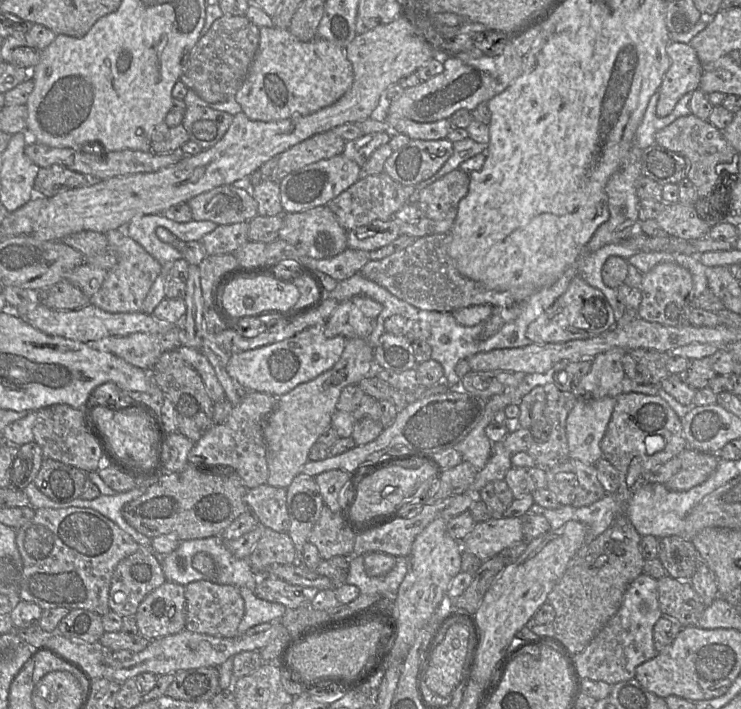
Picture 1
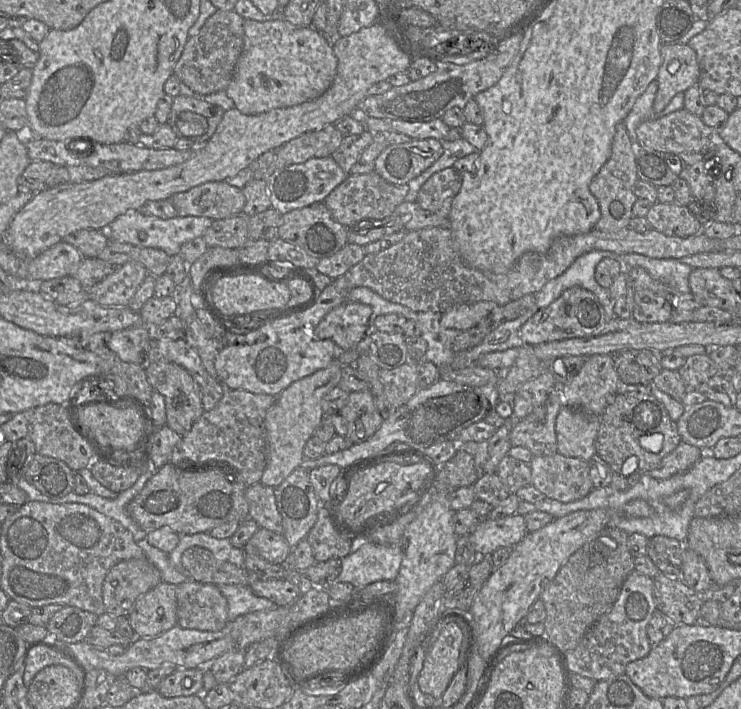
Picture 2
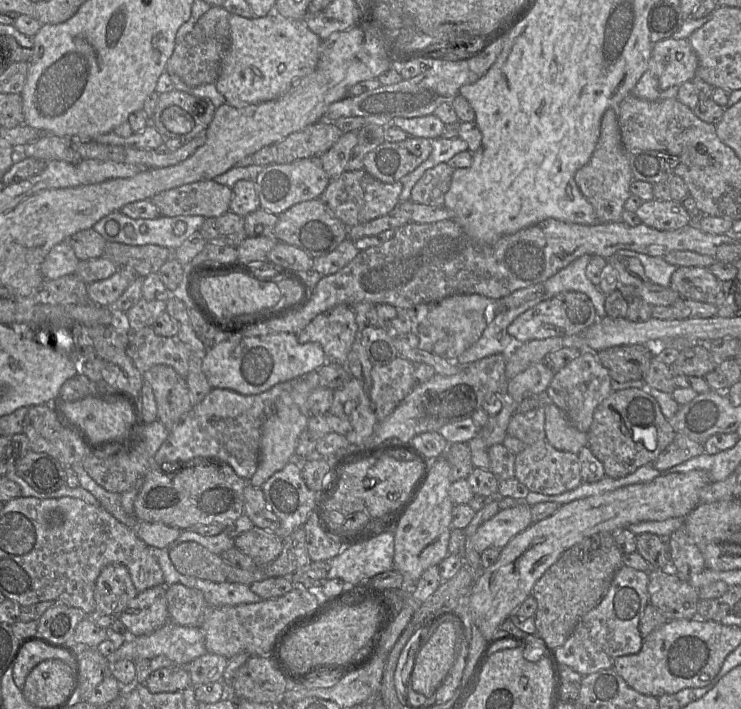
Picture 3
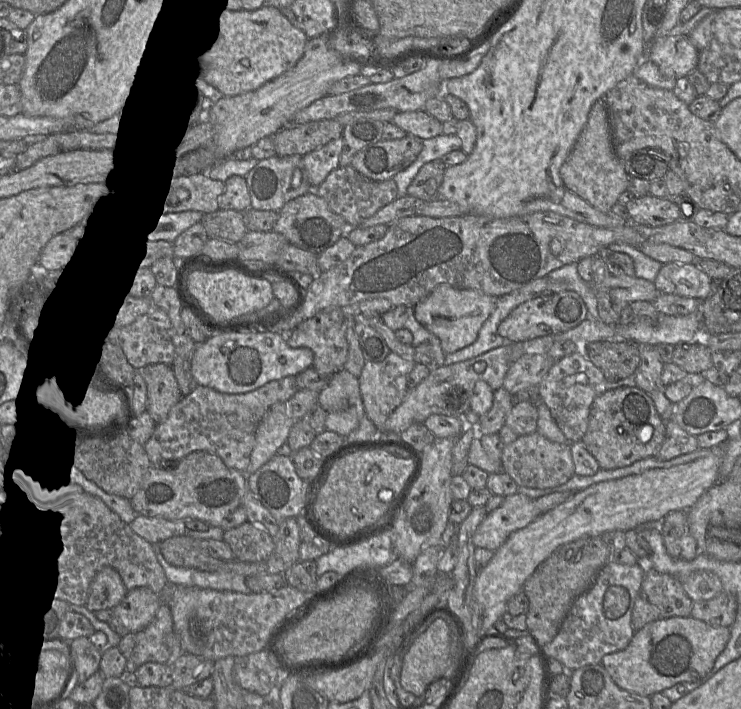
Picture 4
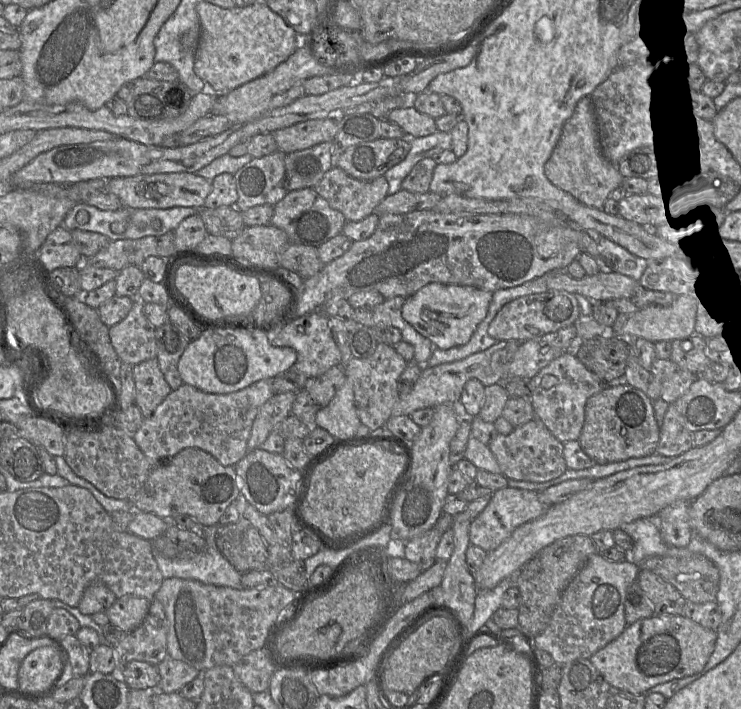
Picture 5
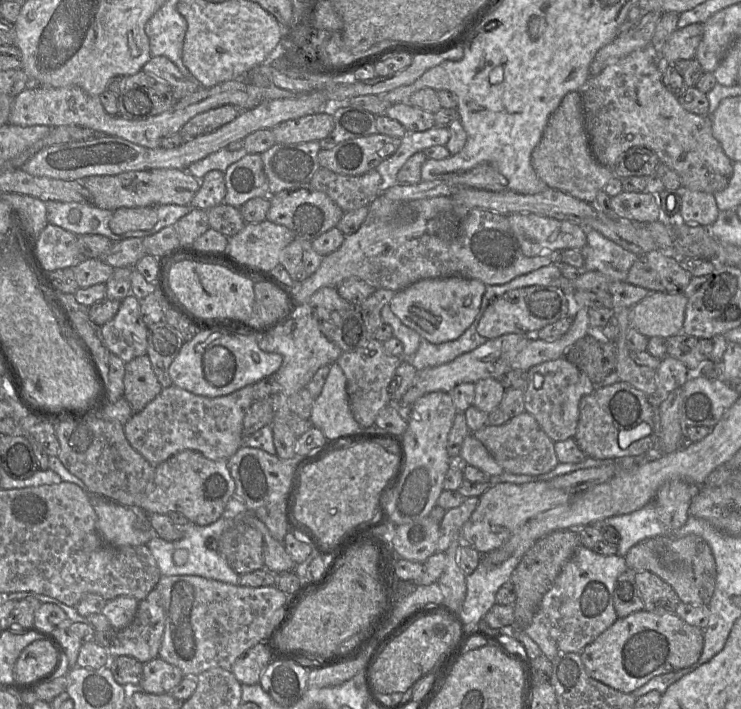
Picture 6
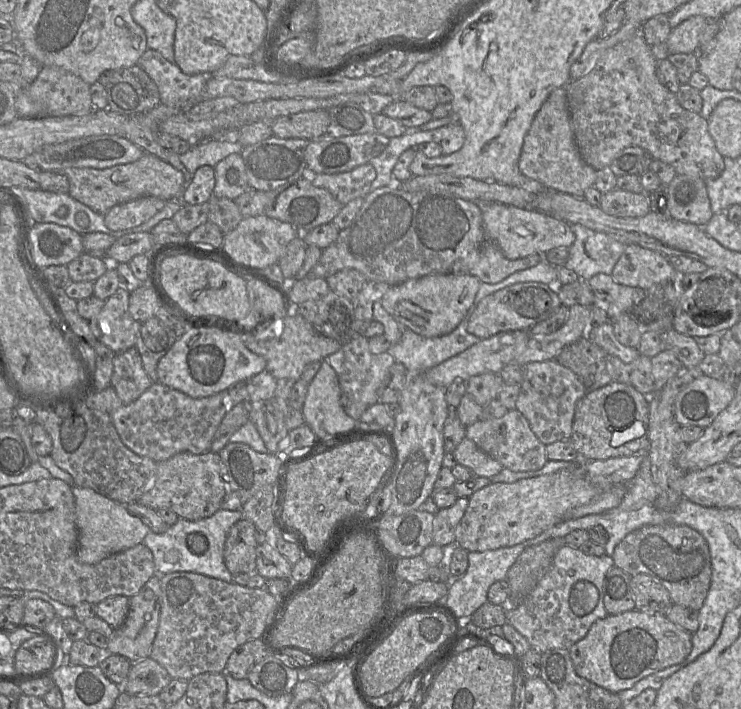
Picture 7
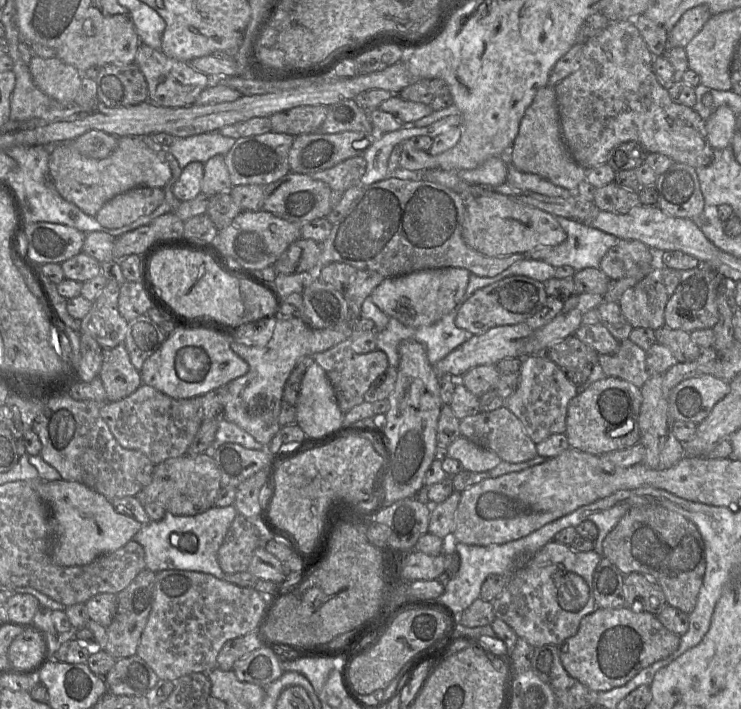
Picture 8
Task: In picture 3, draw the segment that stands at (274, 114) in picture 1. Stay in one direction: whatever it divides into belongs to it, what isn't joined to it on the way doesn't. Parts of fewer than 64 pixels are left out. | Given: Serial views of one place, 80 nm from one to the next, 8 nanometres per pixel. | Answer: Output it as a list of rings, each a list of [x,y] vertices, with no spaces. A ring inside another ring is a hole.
[[[275,12],[251,19],[231,14],[229,25],[230,45],[214,85],[226,103],[235,108],[279,98],[317,67],[322,40],[303,21],[285,18]]]

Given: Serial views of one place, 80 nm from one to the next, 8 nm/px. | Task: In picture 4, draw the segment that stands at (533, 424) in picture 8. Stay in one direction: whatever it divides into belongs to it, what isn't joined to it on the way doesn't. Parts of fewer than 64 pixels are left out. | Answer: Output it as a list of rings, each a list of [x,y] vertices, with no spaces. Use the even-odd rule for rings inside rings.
[[[579,353],[553,362],[548,373],[538,385],[540,400],[547,405],[567,442],[581,441],[589,423],[593,401],[607,391],[607,380],[602,371]]]

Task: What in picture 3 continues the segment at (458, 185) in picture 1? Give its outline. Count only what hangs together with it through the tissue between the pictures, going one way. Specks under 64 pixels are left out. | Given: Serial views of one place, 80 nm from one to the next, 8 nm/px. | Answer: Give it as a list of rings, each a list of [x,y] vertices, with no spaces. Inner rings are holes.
[[[447,163],[428,169],[412,188],[410,200],[417,204],[445,206],[445,194],[450,188],[454,170]]]

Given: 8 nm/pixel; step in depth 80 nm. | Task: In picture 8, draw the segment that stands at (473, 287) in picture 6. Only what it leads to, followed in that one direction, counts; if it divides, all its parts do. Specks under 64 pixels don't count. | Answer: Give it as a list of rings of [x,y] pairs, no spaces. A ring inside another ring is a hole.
[[[448,267],[384,278],[369,297],[387,316],[402,324],[409,327],[427,326],[456,312],[464,301],[470,274],[470,271],[463,268]]]

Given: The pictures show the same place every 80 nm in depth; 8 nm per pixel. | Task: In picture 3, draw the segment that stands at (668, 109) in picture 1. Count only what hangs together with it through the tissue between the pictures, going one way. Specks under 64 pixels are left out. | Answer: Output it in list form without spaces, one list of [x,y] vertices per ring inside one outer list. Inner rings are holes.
[[[667,38],[653,44],[649,69],[656,76],[660,90],[680,86],[697,75],[698,57],[687,39]]]

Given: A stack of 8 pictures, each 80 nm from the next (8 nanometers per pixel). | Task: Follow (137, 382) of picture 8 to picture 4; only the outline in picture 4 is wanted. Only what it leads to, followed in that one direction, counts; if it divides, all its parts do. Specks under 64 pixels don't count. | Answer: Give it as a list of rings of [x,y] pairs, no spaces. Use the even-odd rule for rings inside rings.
[[[157,363],[139,370],[147,387],[146,412],[156,422],[163,422],[171,408],[182,398],[177,380],[171,366]]]

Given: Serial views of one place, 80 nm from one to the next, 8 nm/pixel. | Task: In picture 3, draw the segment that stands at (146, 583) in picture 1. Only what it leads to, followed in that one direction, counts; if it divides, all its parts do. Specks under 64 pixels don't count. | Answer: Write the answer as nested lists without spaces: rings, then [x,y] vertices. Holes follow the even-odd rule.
[[[122,564],[107,565],[95,582],[95,615],[118,619],[137,595],[128,569]]]

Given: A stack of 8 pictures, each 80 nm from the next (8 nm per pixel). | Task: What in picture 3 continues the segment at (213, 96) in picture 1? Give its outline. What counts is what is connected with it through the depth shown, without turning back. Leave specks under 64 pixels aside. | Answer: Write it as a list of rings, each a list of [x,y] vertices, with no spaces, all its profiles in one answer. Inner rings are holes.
[[[212,6],[198,19],[185,38],[176,40],[166,70],[178,75],[190,87],[215,84],[220,74],[222,59],[230,45],[230,15],[223,7]]]

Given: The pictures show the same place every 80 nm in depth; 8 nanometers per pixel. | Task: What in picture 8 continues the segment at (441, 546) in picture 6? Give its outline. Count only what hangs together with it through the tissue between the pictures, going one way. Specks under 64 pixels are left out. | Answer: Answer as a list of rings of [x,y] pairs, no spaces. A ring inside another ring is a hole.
[[[454,491],[445,501],[431,505],[429,532],[445,541],[453,537],[455,513],[460,501],[460,492]]]

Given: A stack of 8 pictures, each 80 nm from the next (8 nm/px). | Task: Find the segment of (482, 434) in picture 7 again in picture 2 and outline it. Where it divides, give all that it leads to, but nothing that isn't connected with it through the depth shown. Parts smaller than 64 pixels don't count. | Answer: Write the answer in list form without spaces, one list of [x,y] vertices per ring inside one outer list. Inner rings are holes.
[[[559,452],[549,456],[533,456],[531,485],[547,498],[563,503],[580,500],[594,488],[588,462],[567,457]]]

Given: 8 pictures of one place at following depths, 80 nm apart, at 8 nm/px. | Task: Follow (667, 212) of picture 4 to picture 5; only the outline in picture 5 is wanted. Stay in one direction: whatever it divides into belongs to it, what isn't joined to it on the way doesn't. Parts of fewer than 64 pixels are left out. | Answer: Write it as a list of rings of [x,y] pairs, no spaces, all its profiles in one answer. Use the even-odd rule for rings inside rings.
[[[627,194],[618,201],[619,216],[646,228],[662,226],[672,220],[662,197]]]

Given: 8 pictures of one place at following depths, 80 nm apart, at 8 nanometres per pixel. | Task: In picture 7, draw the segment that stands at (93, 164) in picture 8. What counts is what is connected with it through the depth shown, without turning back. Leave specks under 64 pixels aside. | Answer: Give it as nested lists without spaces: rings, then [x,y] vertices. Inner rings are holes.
[[[146,152],[140,159],[105,169],[67,168],[63,174],[69,181],[68,194],[93,211],[105,214],[113,206],[145,196],[178,200],[189,182],[189,176],[159,157]]]

